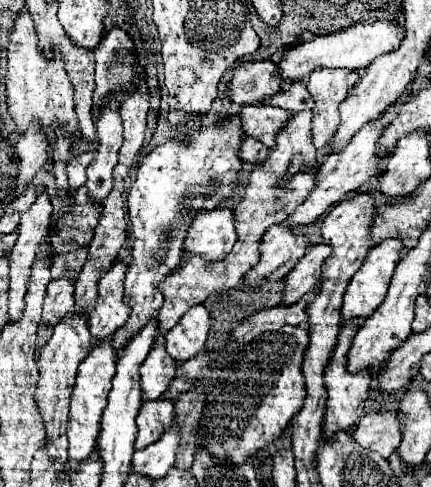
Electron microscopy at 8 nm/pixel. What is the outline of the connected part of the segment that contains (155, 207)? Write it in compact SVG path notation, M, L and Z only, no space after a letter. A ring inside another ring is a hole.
M231 115L217 127L201 127L197 119L191 119L181 139L171 139L165 145L155 147L143 159L127 197L135 235L131 249L133 263L125 281L125 295L127 303L131 303L131 315L123 325L125 333L113 333L115 351L121 351L121 347L125 347L123 343L127 343L127 339L135 335L161 307L163 295L159 291L159 283L167 273L179 267L183 257L183 241L195 213L199 209L215 209L231 195L231 185L237 181L237 171L241 169L241 139L243 131L237 115ZM165 261L169 261L169 265L165 265Z

